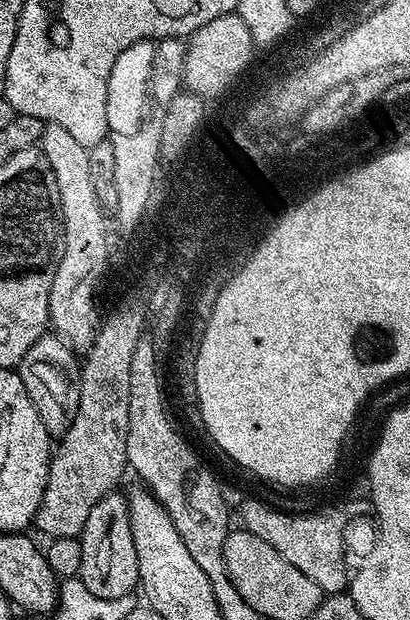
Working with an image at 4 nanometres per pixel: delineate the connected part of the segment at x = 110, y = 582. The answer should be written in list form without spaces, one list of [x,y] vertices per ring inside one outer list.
[[[111,492],[105,494],[88,512],[88,520],[84,524],[80,541],[82,543],[82,573],[80,575],[84,588],[92,592],[92,596],[100,596],[103,600],[113,600],[125,594],[134,594],[138,586],[138,561],[136,560],[136,544],[132,542],[132,524],[126,503],[125,493]]]

